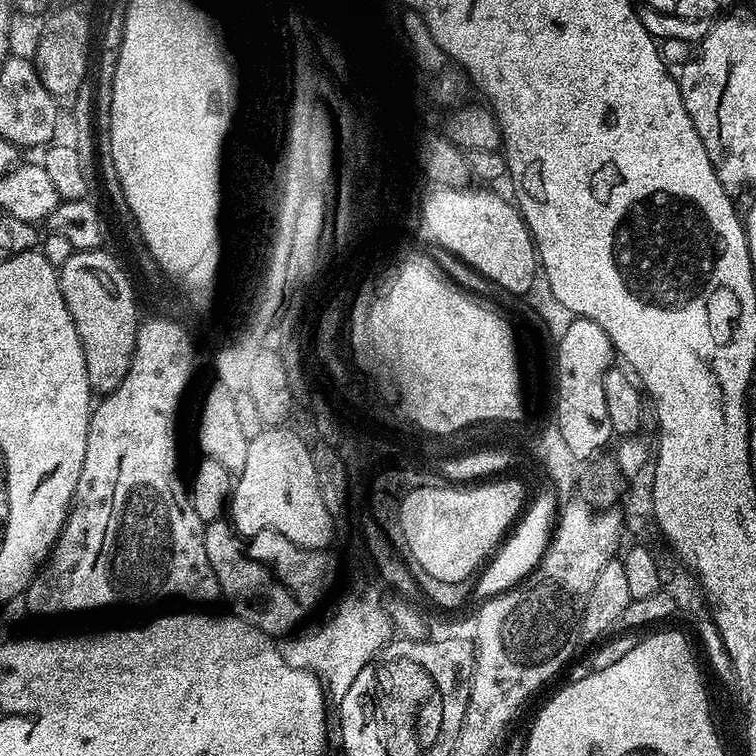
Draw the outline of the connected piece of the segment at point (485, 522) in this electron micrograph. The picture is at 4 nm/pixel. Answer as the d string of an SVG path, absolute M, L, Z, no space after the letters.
M496 480L490 483L477 483L476 492L418 492L408 499L404 505L408 540L412 540L412 552L420 556L420 564L424 564L428 572L436 572L436 576L444 576L444 580L471 581L481 571L485 561L500 548L513 525L520 520L526 508L523 486L516 480Z

